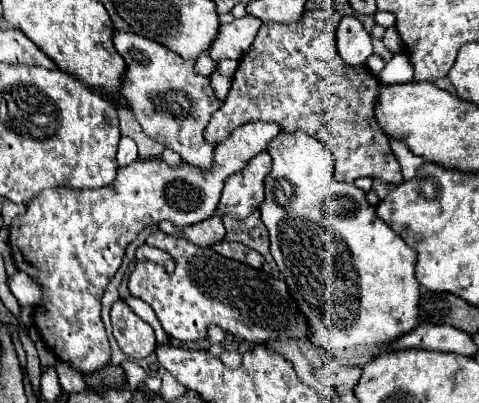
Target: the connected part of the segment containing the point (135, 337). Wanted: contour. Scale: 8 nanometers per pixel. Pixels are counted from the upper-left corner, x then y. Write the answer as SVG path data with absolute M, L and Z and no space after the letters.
M117 300L111 308L111 324L113 336L121 348L121 352L129 360L141 360L153 354L157 342L153 336L153 328L143 322L125 302Z

